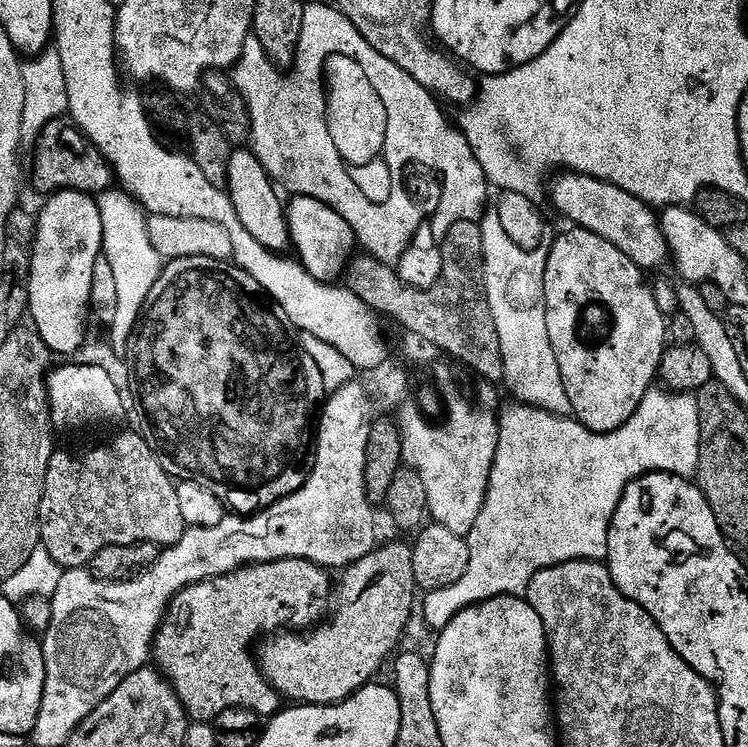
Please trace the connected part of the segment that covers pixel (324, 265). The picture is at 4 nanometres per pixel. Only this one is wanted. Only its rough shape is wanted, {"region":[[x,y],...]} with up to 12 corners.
{"region":[[296,194],[288,233],[309,275],[339,281],[358,248],[329,204]]}

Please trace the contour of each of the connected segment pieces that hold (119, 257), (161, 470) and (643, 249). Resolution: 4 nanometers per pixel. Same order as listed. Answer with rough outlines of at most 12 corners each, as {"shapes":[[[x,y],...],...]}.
{"shapes":[[[126,192],[97,195],[116,250],[112,346],[124,351],[163,272],[147,217]],[[143,435],[53,452],[38,535],[54,559],[165,550],[186,525]],[[563,173],[555,208],[642,270],[666,240],[653,209],[592,176]]]}

